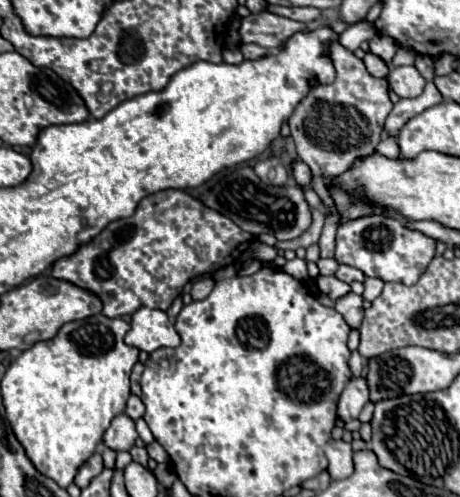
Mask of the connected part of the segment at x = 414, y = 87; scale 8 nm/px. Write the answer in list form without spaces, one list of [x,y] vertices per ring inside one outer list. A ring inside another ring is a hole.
[[[394,67],[388,75],[388,81],[394,93],[400,97],[418,97],[426,85],[426,79],[416,67]]]

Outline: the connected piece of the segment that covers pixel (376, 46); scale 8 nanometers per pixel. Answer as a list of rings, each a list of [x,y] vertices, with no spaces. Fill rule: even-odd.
[[[376,35],[374,39],[370,39],[370,53],[374,53],[374,55],[382,57],[386,63],[390,63],[390,61],[392,61],[392,57],[394,57],[396,49],[398,49],[398,45],[396,45],[396,43],[394,43],[394,39],[390,39],[390,37]]]

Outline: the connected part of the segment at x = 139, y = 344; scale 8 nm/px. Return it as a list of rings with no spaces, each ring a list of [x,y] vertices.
[[[142,307],[132,315],[132,327],[124,337],[124,343],[152,353],[160,347],[178,347],[180,335],[164,311]]]

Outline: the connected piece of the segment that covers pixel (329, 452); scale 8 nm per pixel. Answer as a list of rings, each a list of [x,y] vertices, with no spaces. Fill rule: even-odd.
[[[328,441],[324,447],[324,453],[328,457],[328,473],[332,479],[346,479],[354,473],[354,461],[352,461],[352,445],[346,441]]]

